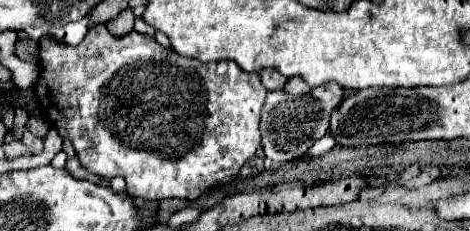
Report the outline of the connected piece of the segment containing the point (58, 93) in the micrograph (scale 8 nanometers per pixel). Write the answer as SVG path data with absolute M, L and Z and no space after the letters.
M97 23L77 47L51 37L41 39L39 69L37 91L41 93L41 103L57 107L57 115L65 119L65 123L53 121L51 127L73 143L77 159L85 169L105 179L123 177L131 197L145 201L169 197L197 199L207 189L237 177L261 143L259 115L267 89L261 87L257 73L251 75L233 63L223 63L219 77L215 63L203 65L197 59L181 57L137 31L115 37L105 25Z

